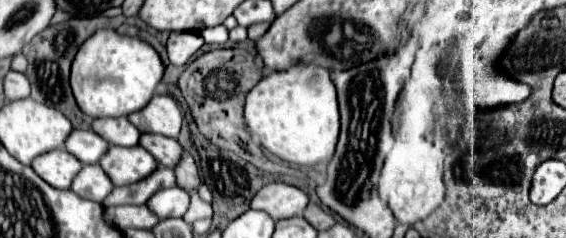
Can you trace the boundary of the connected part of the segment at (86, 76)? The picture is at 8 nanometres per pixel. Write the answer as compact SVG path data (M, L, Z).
M103 29L91 35L79 47L71 65L71 89L75 101L89 117L121 117L143 109L153 97L155 85L163 77L163 63L157 51L139 37L119 35L115 29Z

